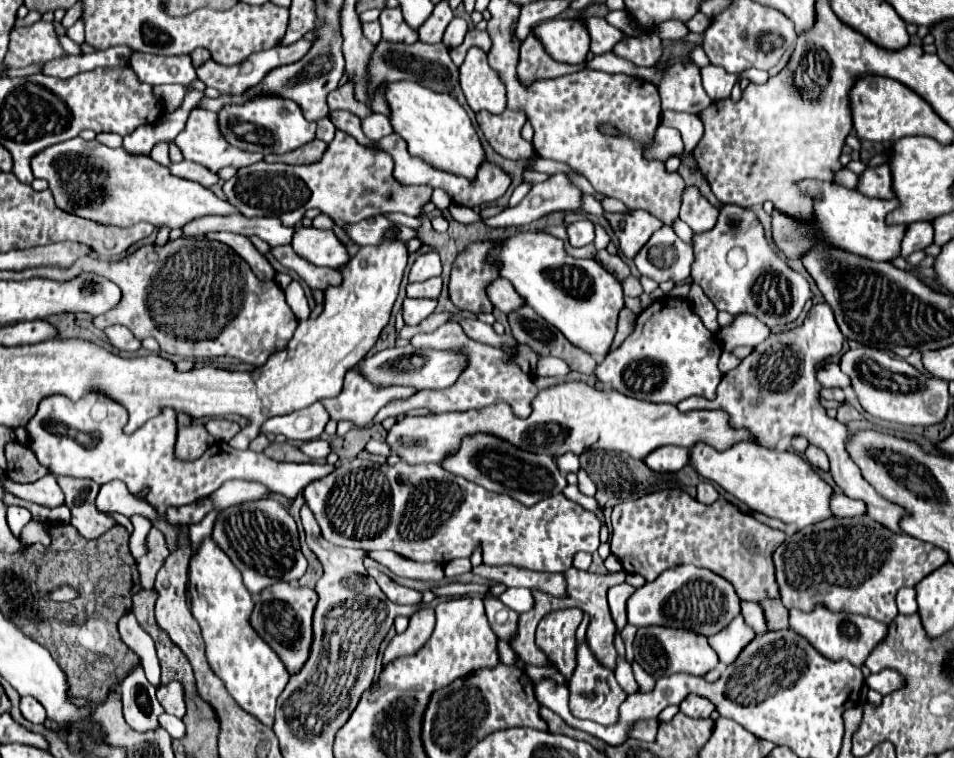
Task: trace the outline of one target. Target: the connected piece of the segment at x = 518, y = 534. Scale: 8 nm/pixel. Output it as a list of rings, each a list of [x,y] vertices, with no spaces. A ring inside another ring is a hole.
[[[353,459],[337,467],[331,475],[309,483],[303,489],[303,499],[329,543],[353,549],[361,547],[365,551],[391,549],[415,561],[437,561],[443,565],[455,557],[469,557],[475,545],[483,543],[483,547],[487,547],[487,557],[483,557],[487,565],[515,565],[533,571],[567,571],[579,551],[595,553],[599,547],[599,517],[579,503],[569,501],[565,495],[559,495],[559,499],[549,497],[533,507],[525,507],[509,495],[489,493],[477,483],[455,477],[437,463],[409,465],[399,461],[389,467]]]

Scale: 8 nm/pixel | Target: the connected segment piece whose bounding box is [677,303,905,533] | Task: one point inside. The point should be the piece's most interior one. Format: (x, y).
(773, 392)

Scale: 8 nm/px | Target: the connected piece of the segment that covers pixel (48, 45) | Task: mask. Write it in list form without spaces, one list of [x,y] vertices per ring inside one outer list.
[[[37,21],[29,27],[19,27],[11,31],[9,51],[5,57],[7,67],[27,67],[31,63],[47,63],[61,57],[65,51],[55,37],[51,23]]]

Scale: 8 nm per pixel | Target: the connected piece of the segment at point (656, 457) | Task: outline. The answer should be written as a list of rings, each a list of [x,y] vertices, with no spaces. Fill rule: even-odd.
[[[659,447],[645,457],[645,463],[653,471],[679,471],[689,463],[689,449],[683,447]]]

